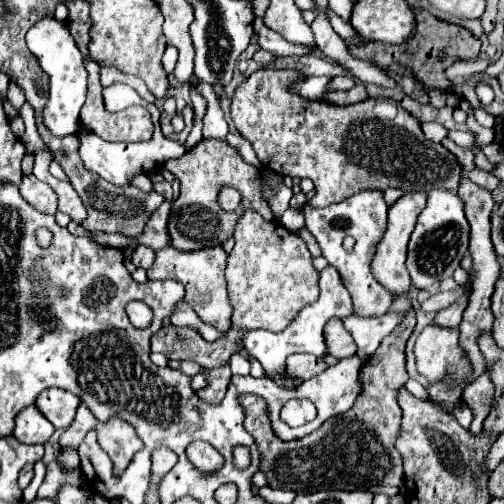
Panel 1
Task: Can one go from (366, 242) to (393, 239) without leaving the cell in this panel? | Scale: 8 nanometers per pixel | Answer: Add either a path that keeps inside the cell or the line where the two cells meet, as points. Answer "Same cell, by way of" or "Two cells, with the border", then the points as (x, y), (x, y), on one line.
Two cells, with the border (389, 206), (387, 229), (380, 244), (377, 246), (370, 269), (376, 281), (379, 281), (380, 285), (383, 285), (395, 298)

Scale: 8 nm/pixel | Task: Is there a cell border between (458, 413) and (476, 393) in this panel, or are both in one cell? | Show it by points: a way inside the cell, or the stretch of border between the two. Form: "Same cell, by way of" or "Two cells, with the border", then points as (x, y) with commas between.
Two cells, with the border (461, 399), (464, 400), (464, 403), (468, 404), (468, 407), (472, 409), (472, 415), (474, 415), (472, 424), (468, 428)

